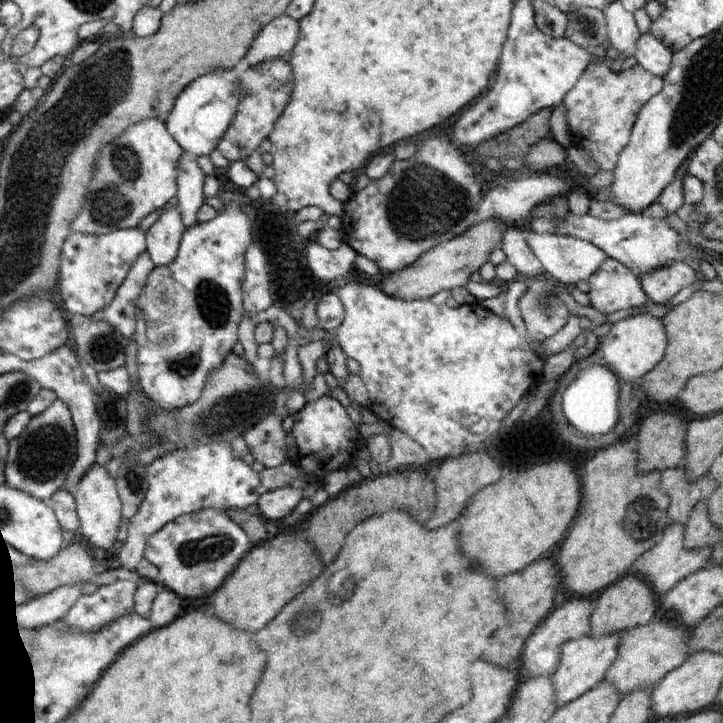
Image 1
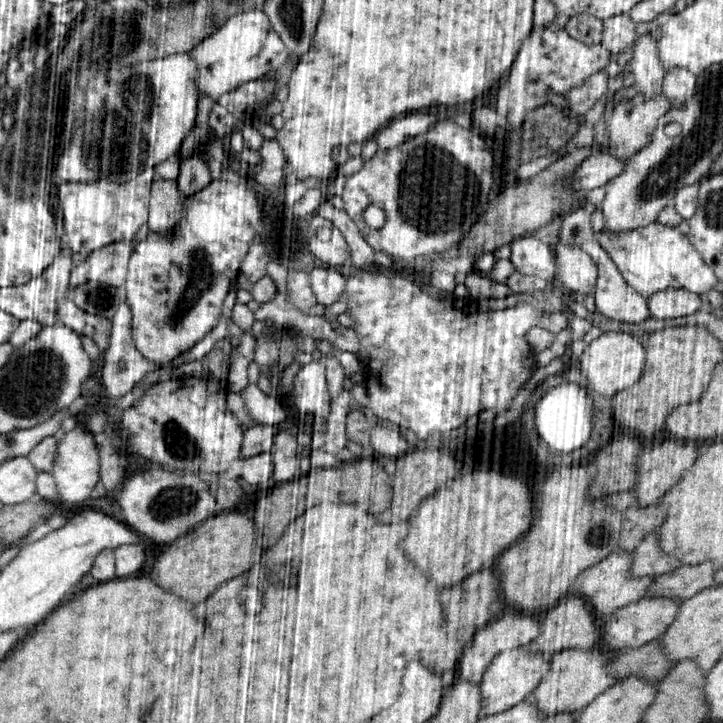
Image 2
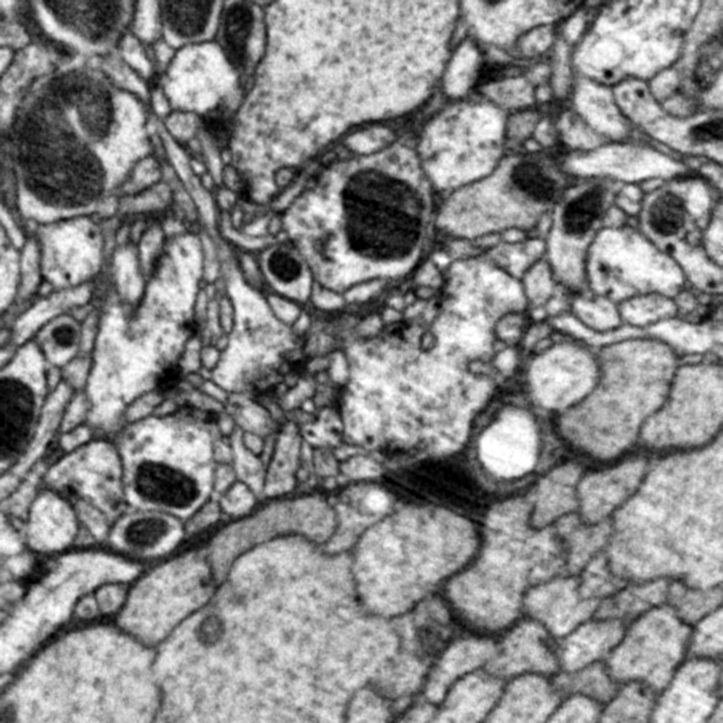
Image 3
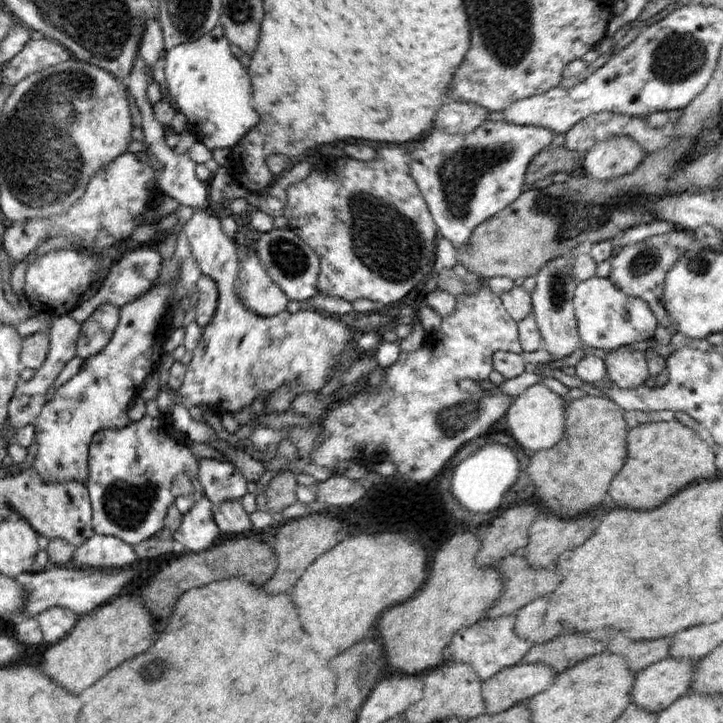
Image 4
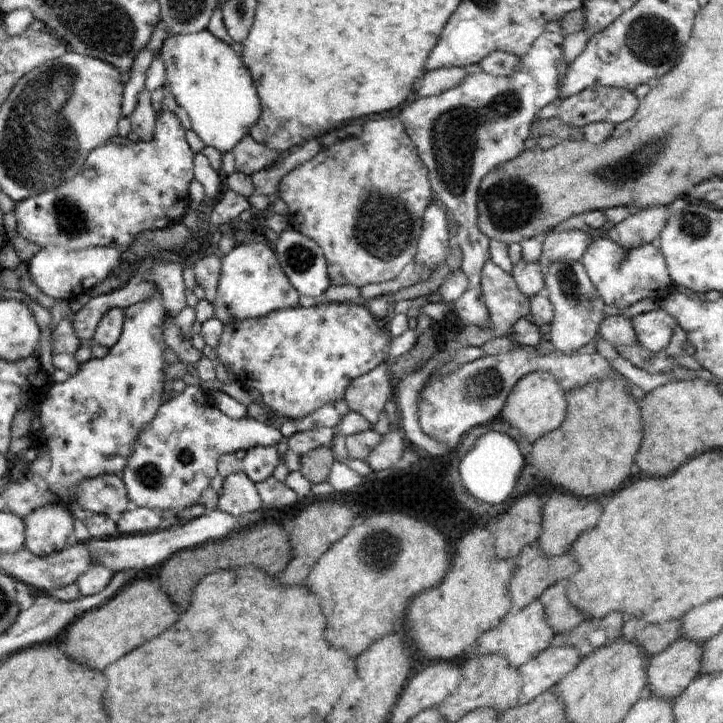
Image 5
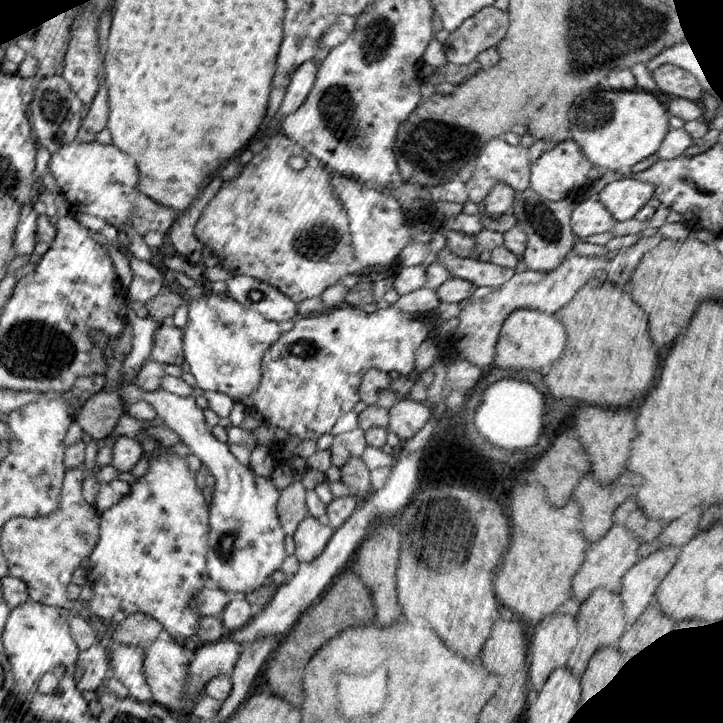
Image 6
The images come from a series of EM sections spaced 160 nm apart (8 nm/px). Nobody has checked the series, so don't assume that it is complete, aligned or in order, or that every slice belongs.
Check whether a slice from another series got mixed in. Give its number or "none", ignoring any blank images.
none

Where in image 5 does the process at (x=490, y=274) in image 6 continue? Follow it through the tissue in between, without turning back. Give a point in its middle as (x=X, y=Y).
(x=462, y=135)

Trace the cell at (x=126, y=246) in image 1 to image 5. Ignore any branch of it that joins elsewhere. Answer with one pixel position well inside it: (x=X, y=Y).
(x=63, y=273)

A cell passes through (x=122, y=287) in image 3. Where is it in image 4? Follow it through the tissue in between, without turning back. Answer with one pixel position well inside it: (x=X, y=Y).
(x=96, y=332)

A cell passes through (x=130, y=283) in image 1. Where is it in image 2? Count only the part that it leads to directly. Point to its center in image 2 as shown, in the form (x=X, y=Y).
(x=108, y=265)

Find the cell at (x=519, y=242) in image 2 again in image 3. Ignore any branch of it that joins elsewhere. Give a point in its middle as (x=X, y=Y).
(x=515, y=259)

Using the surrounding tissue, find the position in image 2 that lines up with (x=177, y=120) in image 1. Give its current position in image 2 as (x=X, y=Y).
(x=199, y=75)

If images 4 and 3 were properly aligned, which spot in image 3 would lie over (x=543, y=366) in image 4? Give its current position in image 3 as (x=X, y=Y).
(x=554, y=327)

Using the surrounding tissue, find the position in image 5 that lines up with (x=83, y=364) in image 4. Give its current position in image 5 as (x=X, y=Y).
(x=103, y=348)

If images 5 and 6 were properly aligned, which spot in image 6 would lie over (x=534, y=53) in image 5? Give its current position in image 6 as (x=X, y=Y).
(x=388, y=6)

